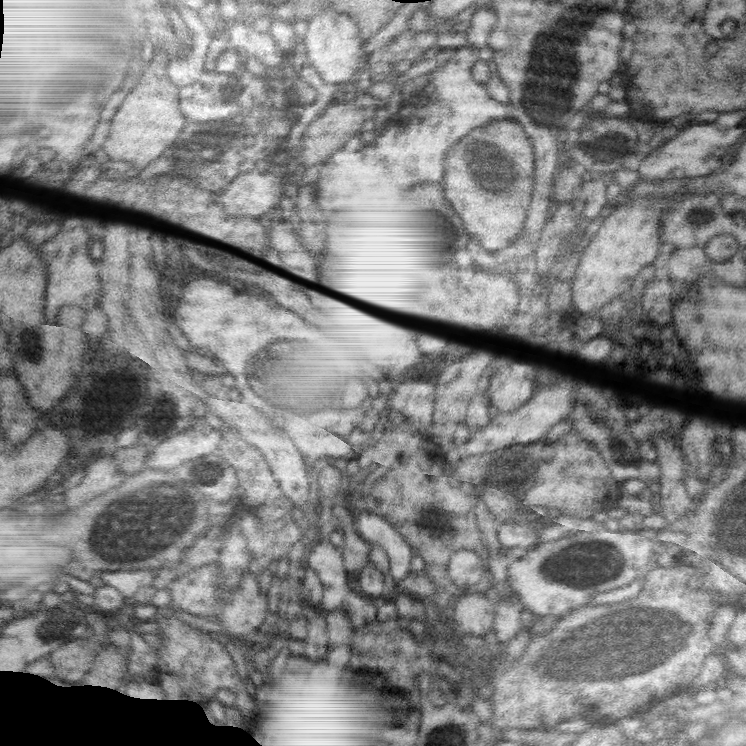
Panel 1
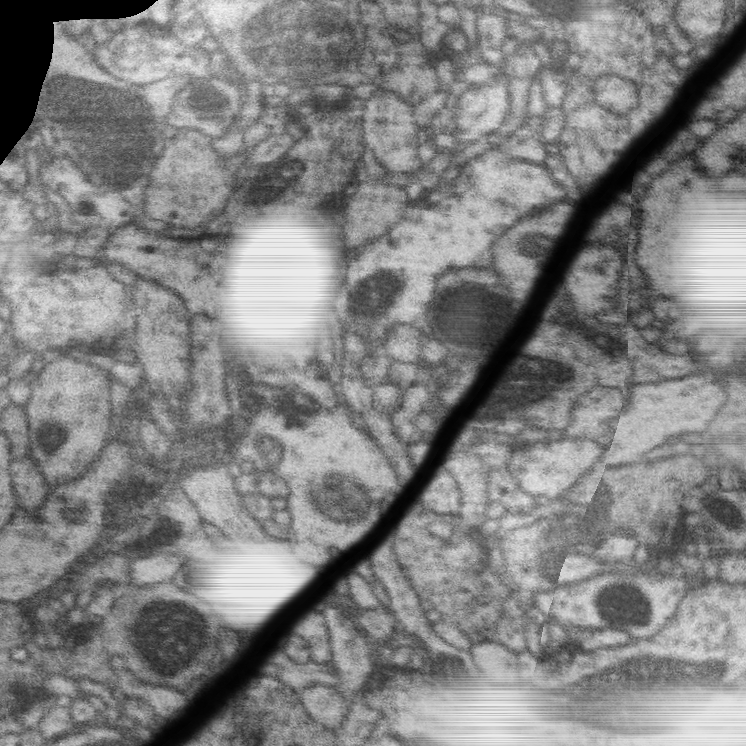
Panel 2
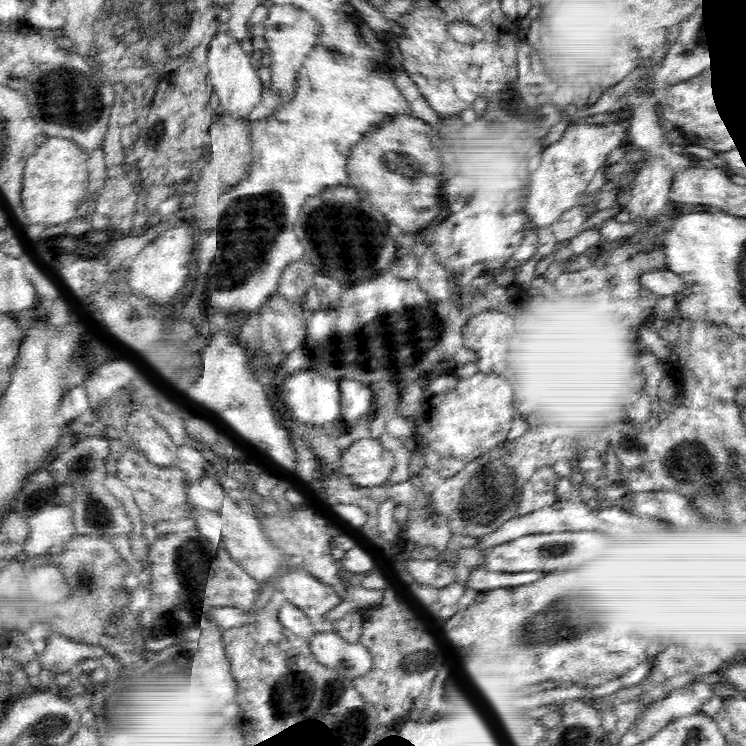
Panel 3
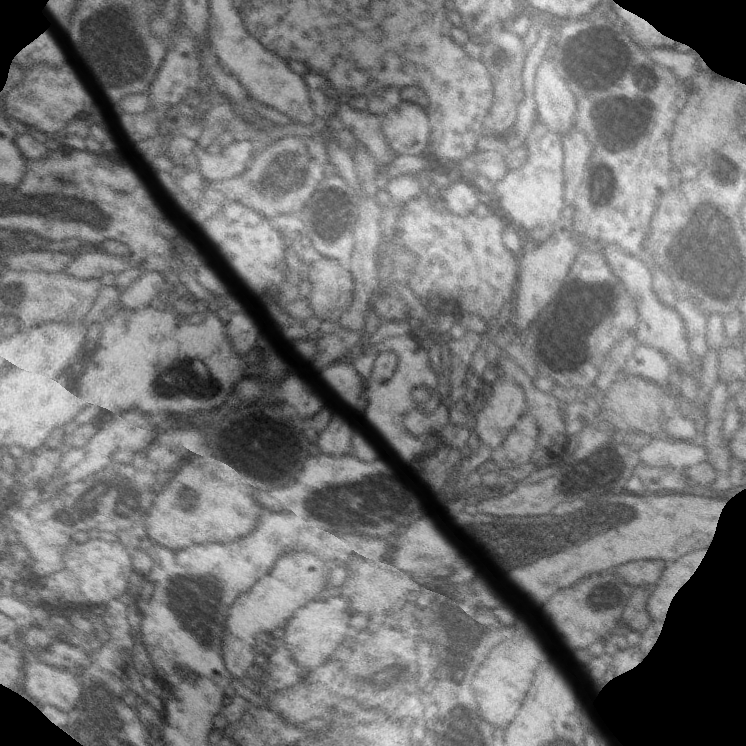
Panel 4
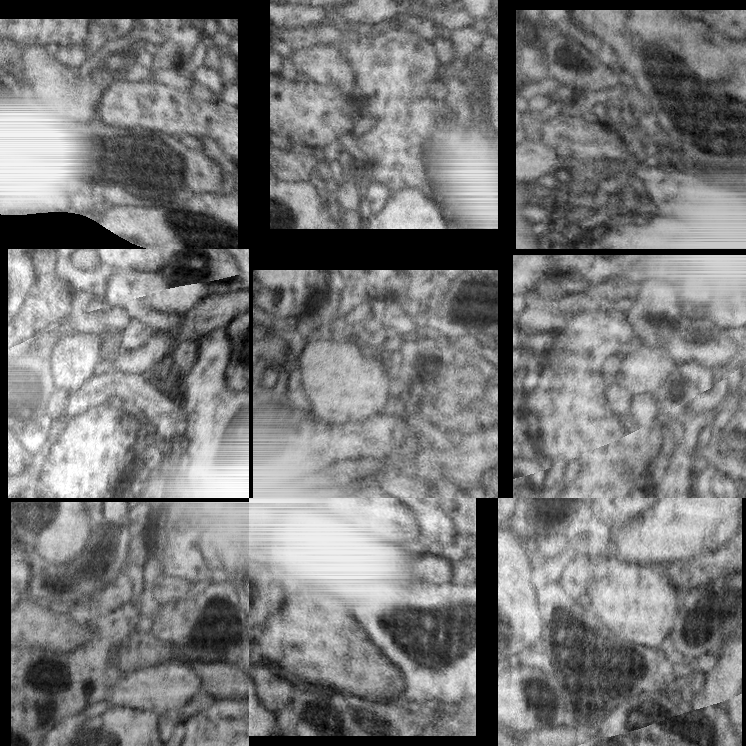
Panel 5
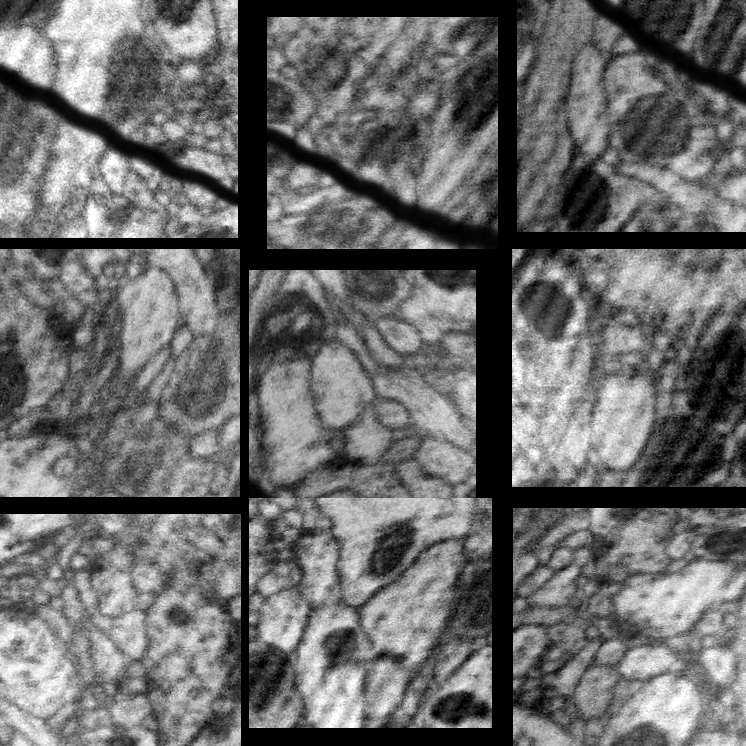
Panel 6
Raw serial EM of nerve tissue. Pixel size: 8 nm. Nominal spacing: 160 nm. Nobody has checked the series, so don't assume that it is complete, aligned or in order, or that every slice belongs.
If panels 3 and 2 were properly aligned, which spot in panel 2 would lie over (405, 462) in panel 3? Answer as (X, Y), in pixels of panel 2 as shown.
(483, 498)

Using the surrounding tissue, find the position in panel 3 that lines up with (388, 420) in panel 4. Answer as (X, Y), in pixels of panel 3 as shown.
(242, 405)

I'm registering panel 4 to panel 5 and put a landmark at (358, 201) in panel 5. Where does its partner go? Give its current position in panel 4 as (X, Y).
(19, 117)

